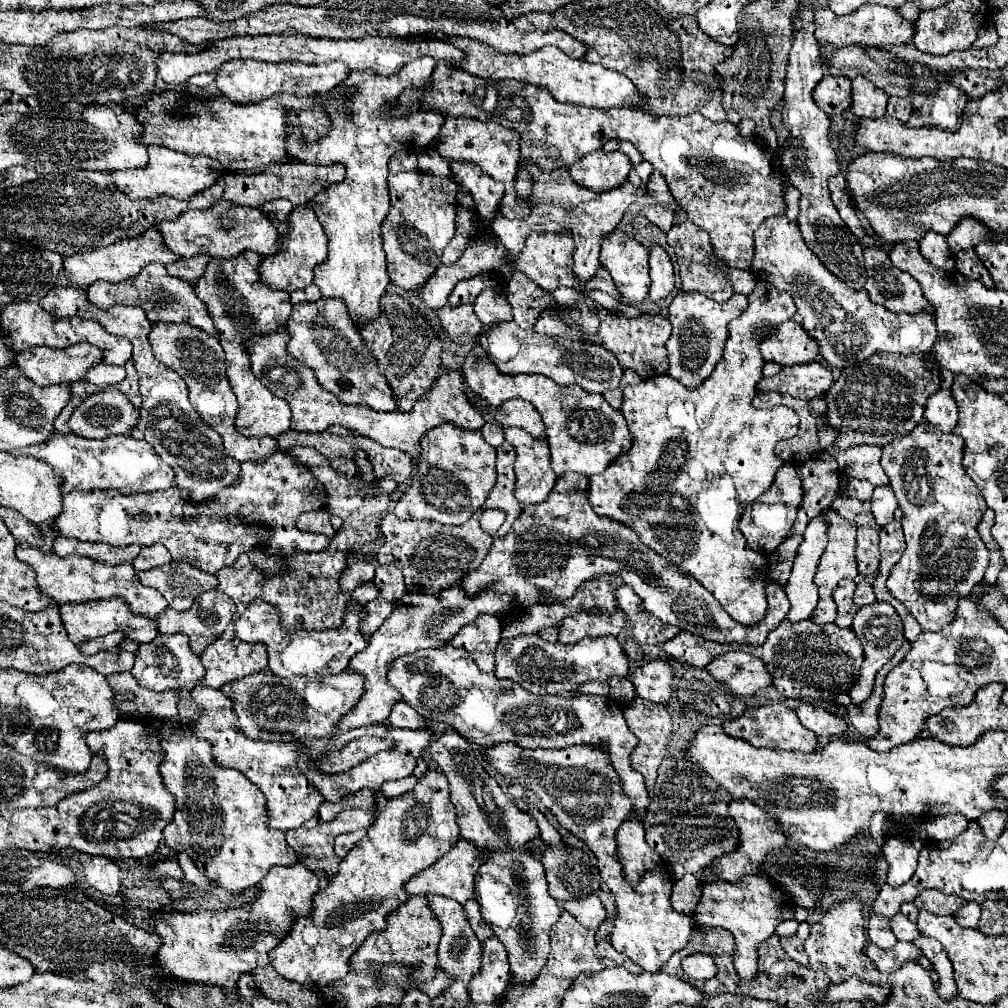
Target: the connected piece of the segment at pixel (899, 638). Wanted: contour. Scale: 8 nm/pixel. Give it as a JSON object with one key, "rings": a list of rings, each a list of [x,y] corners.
{"rings":[[[876,602],[872,606],[862,606],[856,616],[854,616],[854,622],[852,622],[852,630],[856,632],[858,640],[862,642],[862,648],[864,648],[864,662],[860,666],[860,676],[856,680],[856,684],[848,690],[848,696],[854,704],[862,704],[868,700],[868,696],[872,694],[872,688],[874,688],[874,676],[876,672],[896,654],[896,650],[902,646],[904,642],[904,636],[902,636],[902,620],[900,616],[896,614],[896,610],[886,604],[886,602]]]}

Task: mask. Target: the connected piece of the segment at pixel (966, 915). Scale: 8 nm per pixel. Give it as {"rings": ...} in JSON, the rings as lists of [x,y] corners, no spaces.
{"rings":[[[967,902],[962,906],[960,910],[954,914],[956,922],[962,926],[962,928],[976,928],[981,917],[982,908],[981,905],[976,902]]]}

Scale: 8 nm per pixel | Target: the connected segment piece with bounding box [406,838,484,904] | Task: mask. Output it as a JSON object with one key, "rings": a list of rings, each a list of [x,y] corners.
{"rings":[[[460,838],[454,848],[450,852],[446,852],[436,864],[432,864],[430,868],[426,868],[424,872],[420,872],[418,876],[410,878],[406,882],[406,892],[410,896],[416,896],[416,894],[438,894],[438,896],[446,896],[446,898],[452,898],[460,904],[466,904],[468,900],[474,900],[476,894],[474,894],[474,876],[480,868],[480,864],[484,862],[484,858],[480,856],[478,852],[478,846],[470,840],[464,840]]]}

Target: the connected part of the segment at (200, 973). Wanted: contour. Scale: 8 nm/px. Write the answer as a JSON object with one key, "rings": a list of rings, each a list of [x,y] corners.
{"rings":[[[302,862],[294,866],[274,866],[260,882],[260,888],[256,902],[246,908],[158,916],[154,928],[164,940],[156,956],[158,970],[178,982],[220,986],[236,1000],[236,980],[244,972],[268,966],[268,952],[288,936],[294,920],[312,912],[312,896],[318,892],[318,878]]]}

